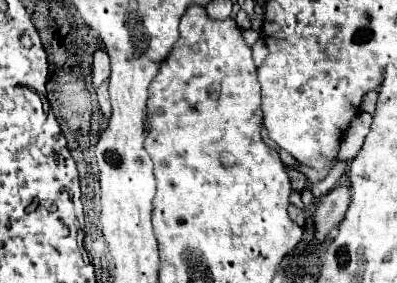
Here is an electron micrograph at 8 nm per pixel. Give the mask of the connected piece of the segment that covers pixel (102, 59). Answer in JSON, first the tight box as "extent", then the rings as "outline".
{"extent":[91,48,109,90],"outline":[[[101,48],[95,52],[95,60],[91,64],[91,88],[97,90],[107,78],[109,78],[109,56]]]}

